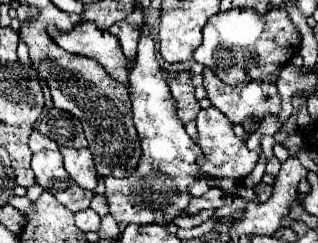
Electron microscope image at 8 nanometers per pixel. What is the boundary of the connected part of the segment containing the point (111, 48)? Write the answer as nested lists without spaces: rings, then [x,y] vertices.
[[[83,22],[67,34],[55,30],[55,26],[49,26],[49,34],[67,52],[83,54],[95,60],[117,84],[129,88],[129,72],[135,66],[135,60],[125,58],[119,40],[111,32],[99,30],[93,22]]]

